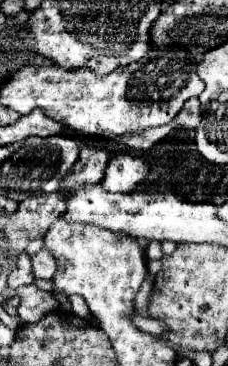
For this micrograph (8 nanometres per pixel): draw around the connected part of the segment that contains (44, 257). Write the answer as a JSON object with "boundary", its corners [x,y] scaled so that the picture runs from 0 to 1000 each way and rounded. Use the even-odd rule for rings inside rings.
{"boundary":[[[175,683],[167,694],[140,699],[140,738],[149,738],[158,760],[219,765],[254,738],[254,716],[211,683]]]}

